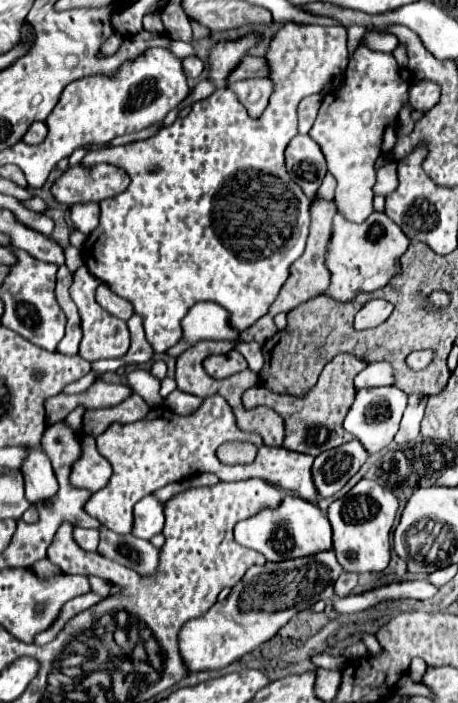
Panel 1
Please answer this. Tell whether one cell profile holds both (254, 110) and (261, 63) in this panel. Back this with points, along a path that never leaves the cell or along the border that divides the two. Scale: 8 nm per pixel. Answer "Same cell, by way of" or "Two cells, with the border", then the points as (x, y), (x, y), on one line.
Two cells, with the border (228, 83), (233, 83), (239, 80), (269, 77)

